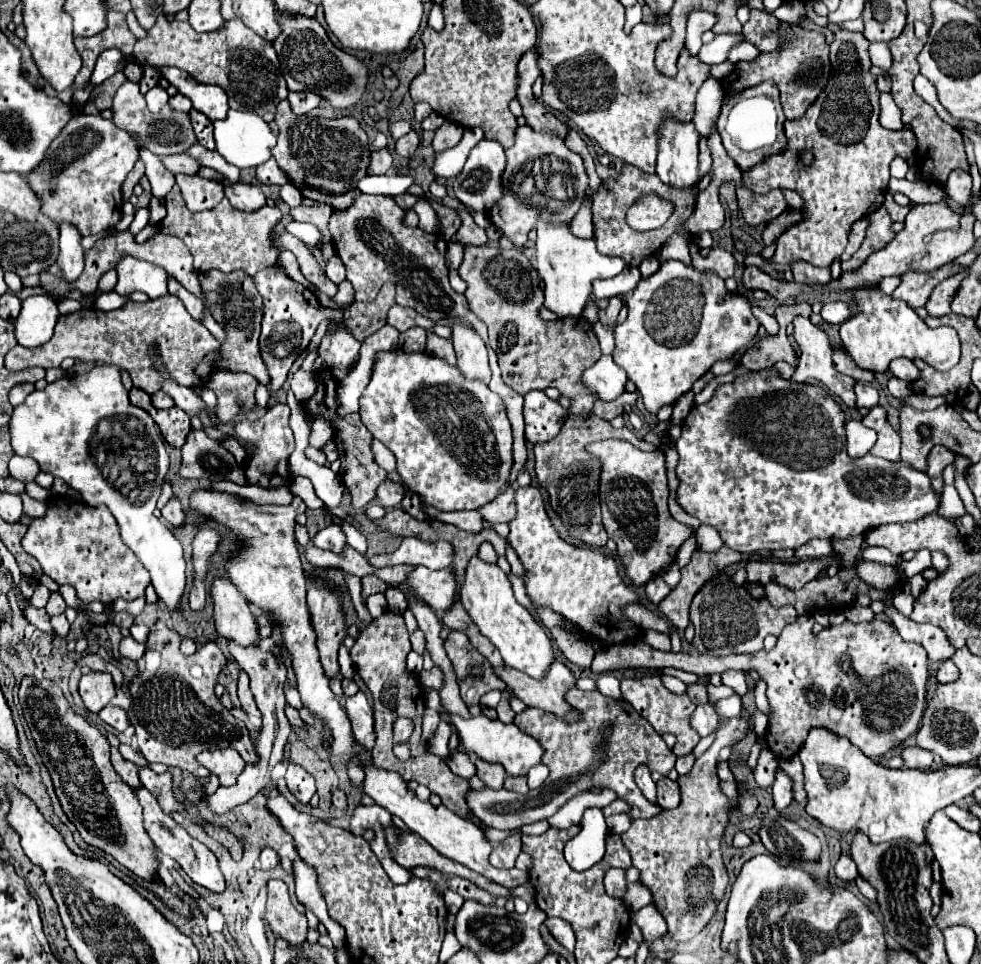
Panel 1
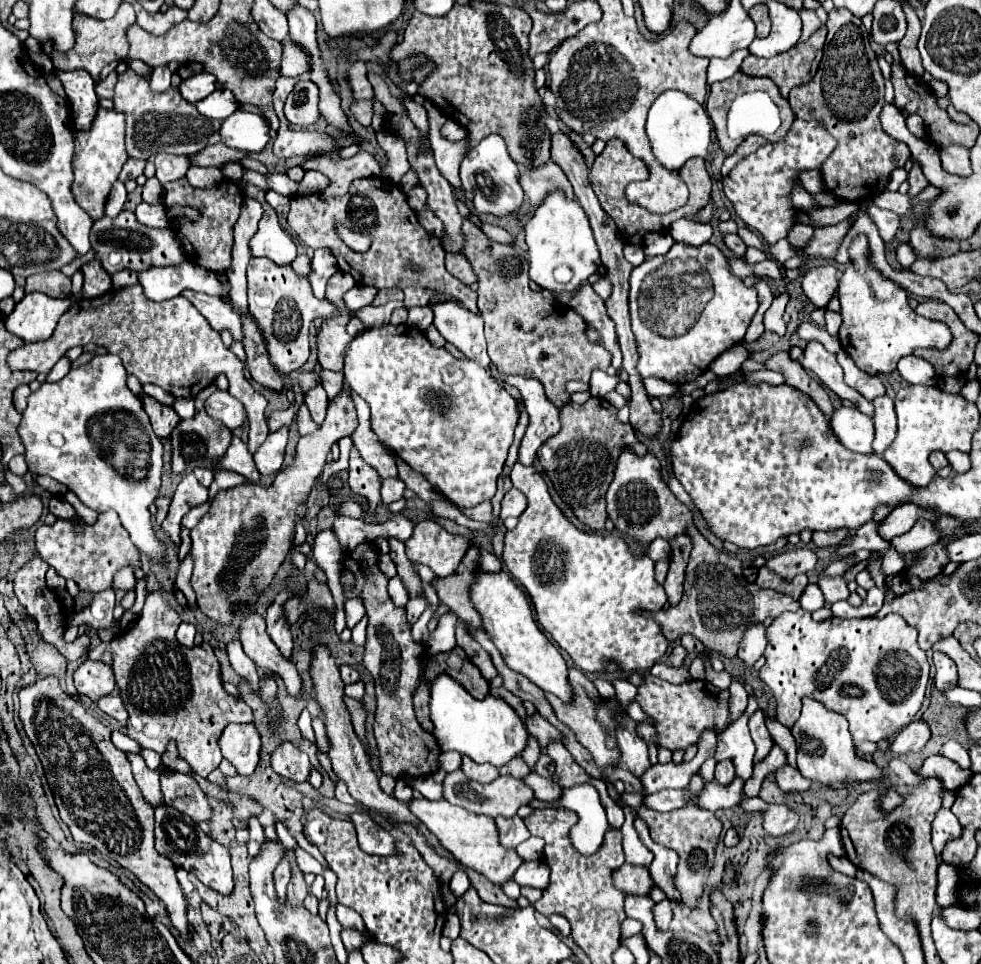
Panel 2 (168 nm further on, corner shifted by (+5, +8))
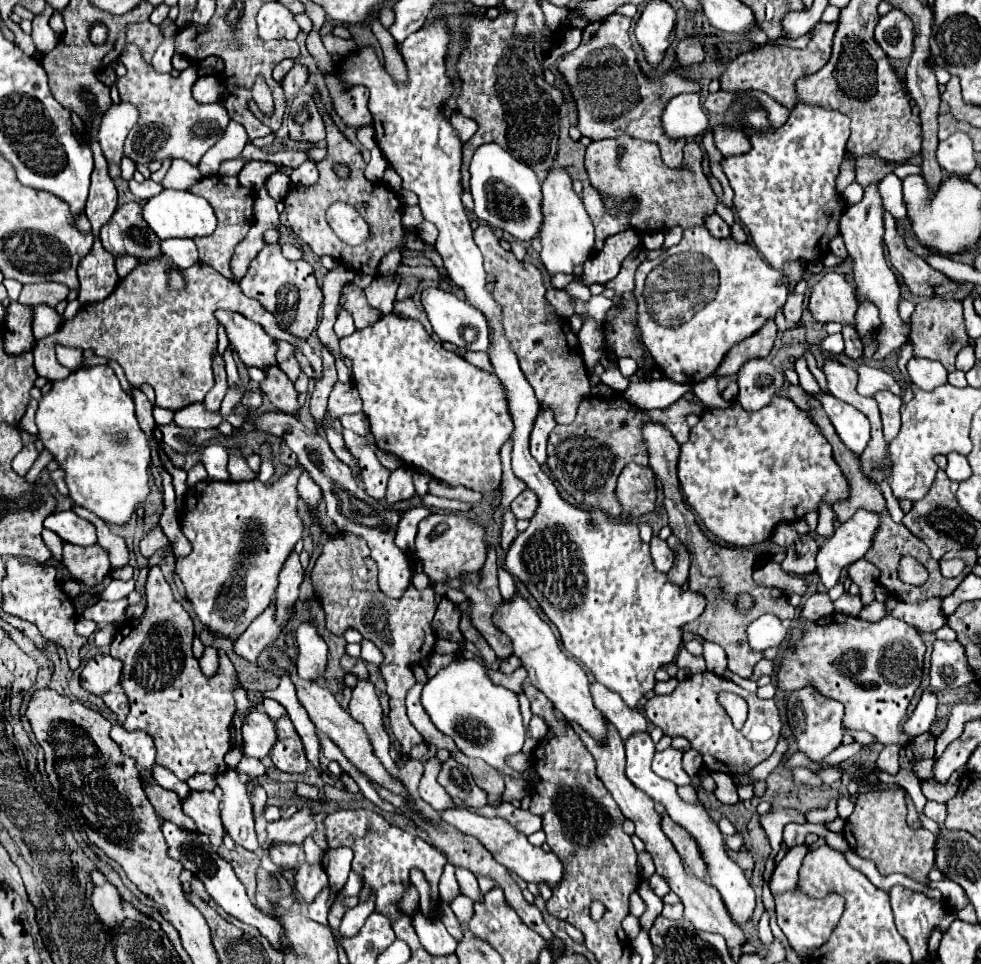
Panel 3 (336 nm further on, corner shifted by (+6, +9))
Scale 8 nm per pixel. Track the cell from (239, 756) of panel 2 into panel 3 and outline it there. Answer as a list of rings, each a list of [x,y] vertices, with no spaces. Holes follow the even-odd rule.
[[[254,710],[242,724],[242,736],[244,736],[244,756],[264,758],[278,740],[276,722],[268,714]]]

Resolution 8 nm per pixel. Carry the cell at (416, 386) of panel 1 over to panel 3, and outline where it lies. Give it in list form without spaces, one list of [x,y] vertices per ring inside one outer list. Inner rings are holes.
[[[396,314],[382,316],[376,324],[340,338],[340,352],[352,360],[352,384],[360,394],[362,412],[368,416],[374,442],[382,452],[392,452],[408,466],[422,468],[450,486],[462,484],[482,494],[500,486],[500,448],[510,438],[514,424],[496,374],[474,368],[462,356],[434,342],[418,320]]]

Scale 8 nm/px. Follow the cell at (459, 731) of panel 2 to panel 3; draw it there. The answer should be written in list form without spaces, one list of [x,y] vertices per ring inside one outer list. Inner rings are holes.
[[[466,658],[466,660],[454,660],[446,668],[442,668],[434,678],[430,678],[422,690],[422,706],[434,726],[450,736],[456,746],[470,758],[480,758],[486,764],[494,766],[500,774],[506,774],[508,768],[504,764],[504,758],[510,754],[516,754],[522,750],[524,738],[526,738],[526,728],[522,724],[522,714],[520,714],[520,704],[518,696],[504,686],[496,686],[488,674],[486,668],[476,660],[476,658]]]

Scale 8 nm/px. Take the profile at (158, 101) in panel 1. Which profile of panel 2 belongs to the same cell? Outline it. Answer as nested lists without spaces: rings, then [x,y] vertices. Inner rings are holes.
[[[165,65],[155,67],[149,85],[151,85],[151,89],[153,89],[155,93],[163,93],[165,89],[171,87],[171,71],[169,71]]]

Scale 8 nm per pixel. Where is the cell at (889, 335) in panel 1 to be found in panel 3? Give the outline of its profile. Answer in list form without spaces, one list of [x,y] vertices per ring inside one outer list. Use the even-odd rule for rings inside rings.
[[[878,182],[868,184],[864,188],[864,198],[848,206],[840,220],[840,232],[848,250],[848,256],[854,260],[854,282],[856,282],[856,296],[860,302],[870,300],[880,308],[882,328],[876,330],[876,338],[880,340],[880,348],[874,354],[874,360],[884,360],[892,352],[900,352],[900,346],[908,342],[910,324],[902,324],[898,316],[898,302],[900,302],[900,286],[896,282],[894,272],[888,268],[882,252],[882,236],[884,236],[884,208],[882,198],[878,192]]]

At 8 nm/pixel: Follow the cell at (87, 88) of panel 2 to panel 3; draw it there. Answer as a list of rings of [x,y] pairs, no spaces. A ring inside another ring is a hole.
[[[92,140],[90,148],[94,152],[94,172],[92,172],[90,196],[86,202],[86,216],[92,224],[94,236],[98,236],[102,224],[116,212],[116,186],[108,174],[108,162],[104,158],[100,144]]]

